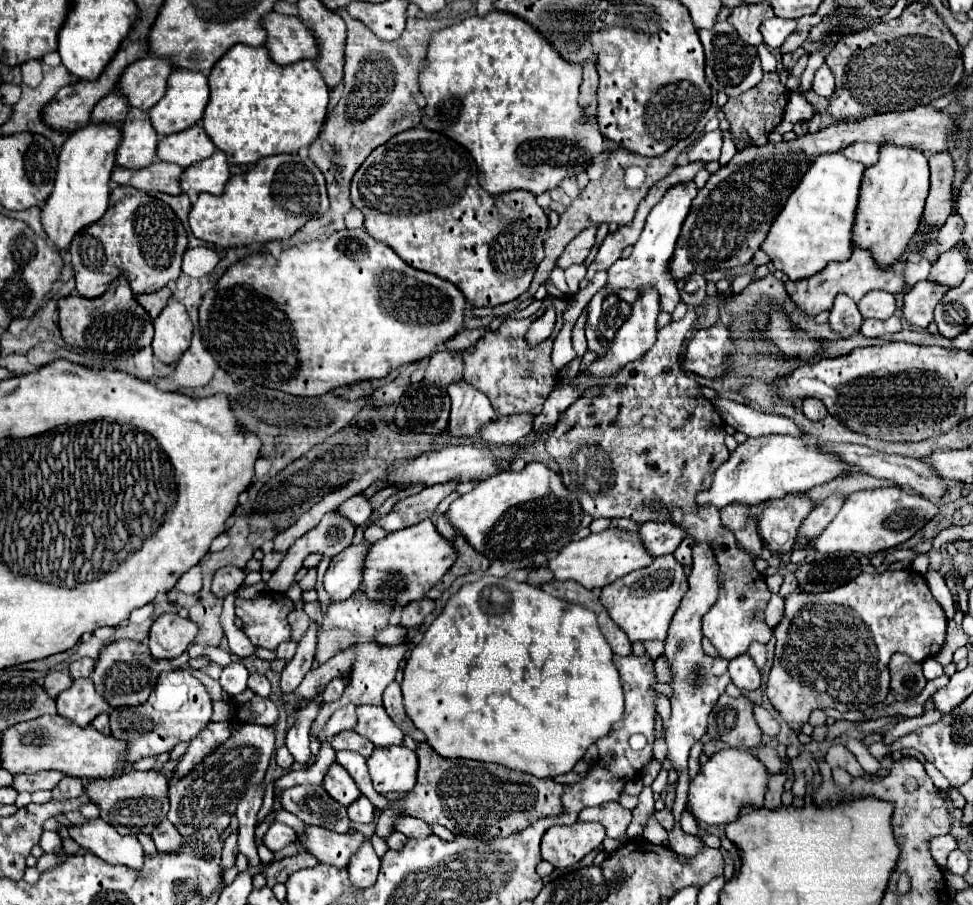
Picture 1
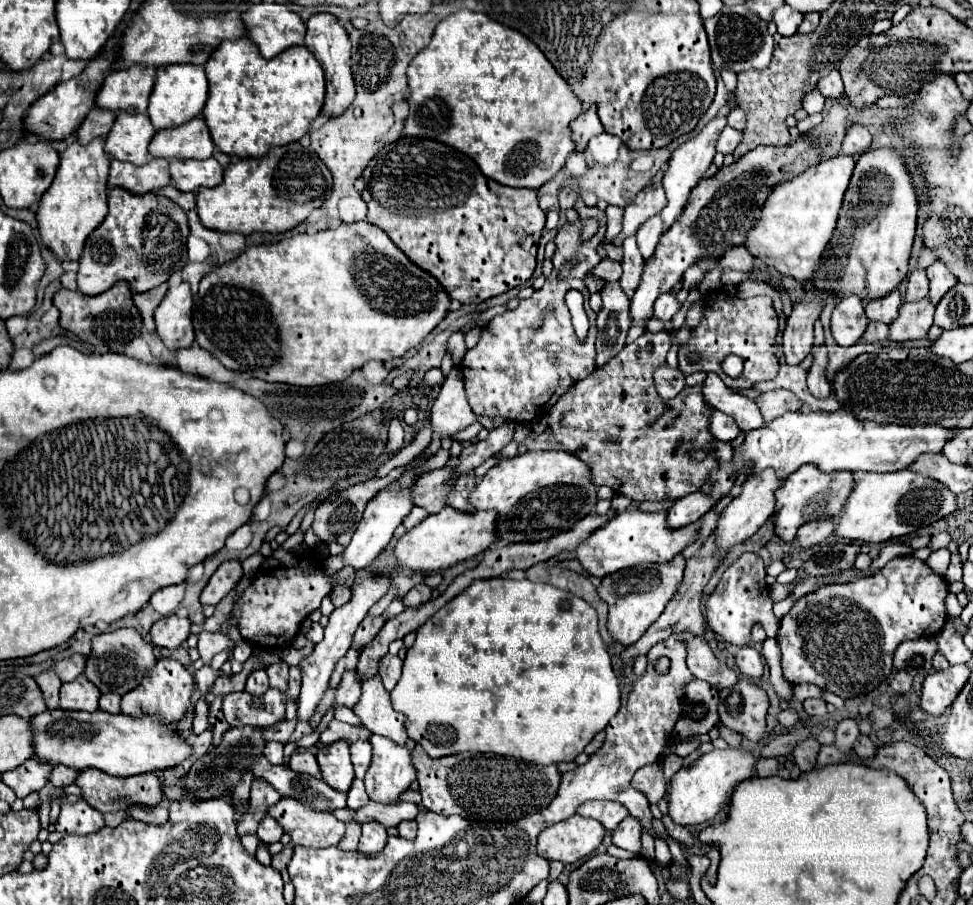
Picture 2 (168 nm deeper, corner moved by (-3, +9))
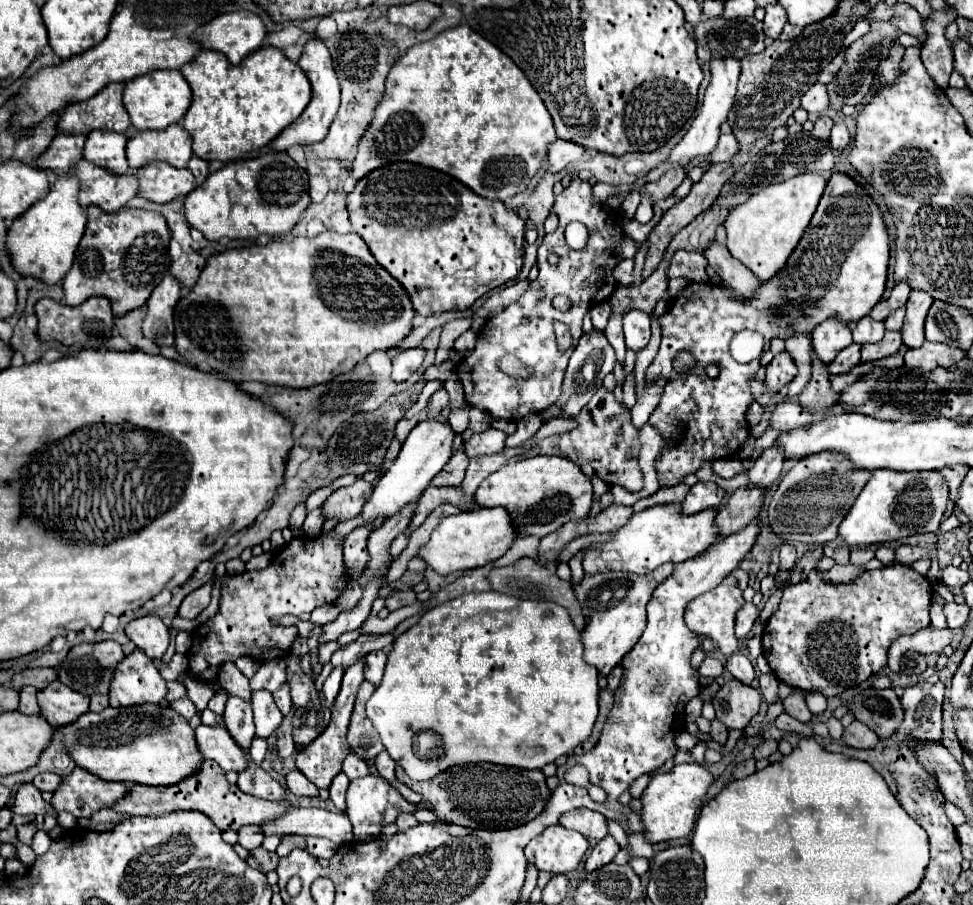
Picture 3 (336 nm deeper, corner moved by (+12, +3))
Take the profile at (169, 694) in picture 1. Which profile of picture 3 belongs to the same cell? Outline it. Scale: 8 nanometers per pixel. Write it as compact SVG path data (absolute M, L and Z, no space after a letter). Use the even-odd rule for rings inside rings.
M142 651L126 655L110 683L110 707L128 707L142 703L166 703L166 681L152 659Z

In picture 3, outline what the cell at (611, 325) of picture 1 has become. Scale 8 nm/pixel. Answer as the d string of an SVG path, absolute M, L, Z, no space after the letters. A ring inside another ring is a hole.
M592 331L590 335L584 335L578 343L578 347L574 349L568 369L566 369L566 377L564 377L564 385L562 385L562 397L556 399L556 405L560 405L560 411L566 419L576 417L576 413L580 413L580 409L590 401L592 393L596 393L596 389L602 387L602 379L612 373L616 365L616 353L612 349L612 345L608 343L604 333L596 333Z

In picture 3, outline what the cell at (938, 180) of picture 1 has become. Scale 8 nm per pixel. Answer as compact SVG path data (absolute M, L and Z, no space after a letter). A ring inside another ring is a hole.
M904 307L896 309L896 311L884 321L884 325L886 325L888 331L898 331L898 329L902 327L902 319L904 319Z

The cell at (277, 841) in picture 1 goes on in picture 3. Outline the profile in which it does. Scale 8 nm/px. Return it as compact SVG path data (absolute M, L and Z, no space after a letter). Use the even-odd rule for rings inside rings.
M246 825L246 827L238 829L238 843L248 851L260 847L262 839L264 839L264 833L258 825Z

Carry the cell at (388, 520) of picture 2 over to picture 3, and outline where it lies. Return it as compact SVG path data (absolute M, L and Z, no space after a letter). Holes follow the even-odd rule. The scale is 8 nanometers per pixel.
M442 415L422 419L408 435L398 459L392 463L392 467L386 471L386 475L374 487L372 497L368 499L368 503L362 509L364 519L368 523L378 525L384 519L392 517L394 513L398 513L398 509L402 509L404 505L408 505L410 501L420 497L420 493L426 489L426 485L434 479L436 473L442 471L442 467L452 457L452 441L454 441L454 431Z

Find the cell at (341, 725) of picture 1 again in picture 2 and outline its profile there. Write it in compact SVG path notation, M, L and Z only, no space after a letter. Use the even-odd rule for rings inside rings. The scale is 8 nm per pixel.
M347 671L341 679L341 685L337 687L337 703L345 707L353 707L359 701L361 695L361 679L355 671Z

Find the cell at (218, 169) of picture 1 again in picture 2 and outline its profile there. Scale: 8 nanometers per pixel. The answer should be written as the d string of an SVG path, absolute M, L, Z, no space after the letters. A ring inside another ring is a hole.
M215 157L209 159L191 159L179 161L169 159L171 179L179 191L197 191L199 187L215 187L223 181L223 167Z

